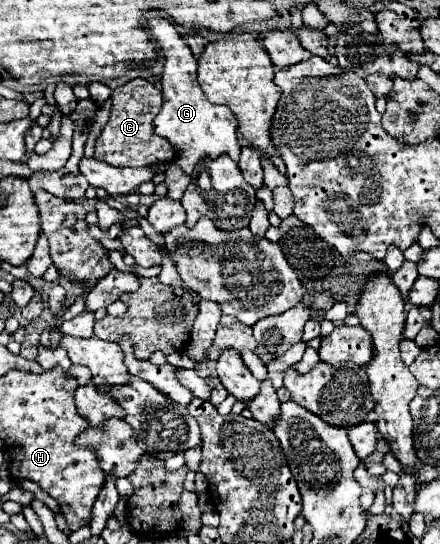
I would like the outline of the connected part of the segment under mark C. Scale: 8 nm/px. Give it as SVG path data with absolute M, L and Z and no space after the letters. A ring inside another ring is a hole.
M135 78L119 88L113 90L113 102L111 102L111 116L107 126L97 138L95 144L95 158L105 160L113 166L151 166L161 162L171 162L175 156L175 150L169 142L165 142L161 136L153 134L153 112L159 112L161 108L161 90L153 86L151 82L143 78Z

